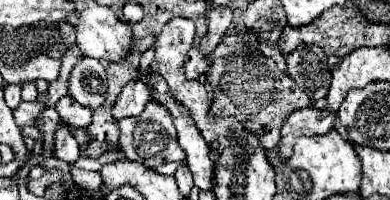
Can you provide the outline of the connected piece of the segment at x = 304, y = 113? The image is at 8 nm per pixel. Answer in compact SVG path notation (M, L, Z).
M307 106L291 112L291 116L283 122L281 130L281 142L279 142L281 156L289 158L293 154L293 144L299 136L329 134L331 130L335 130L335 122L337 112L331 110L317 110L313 106Z

